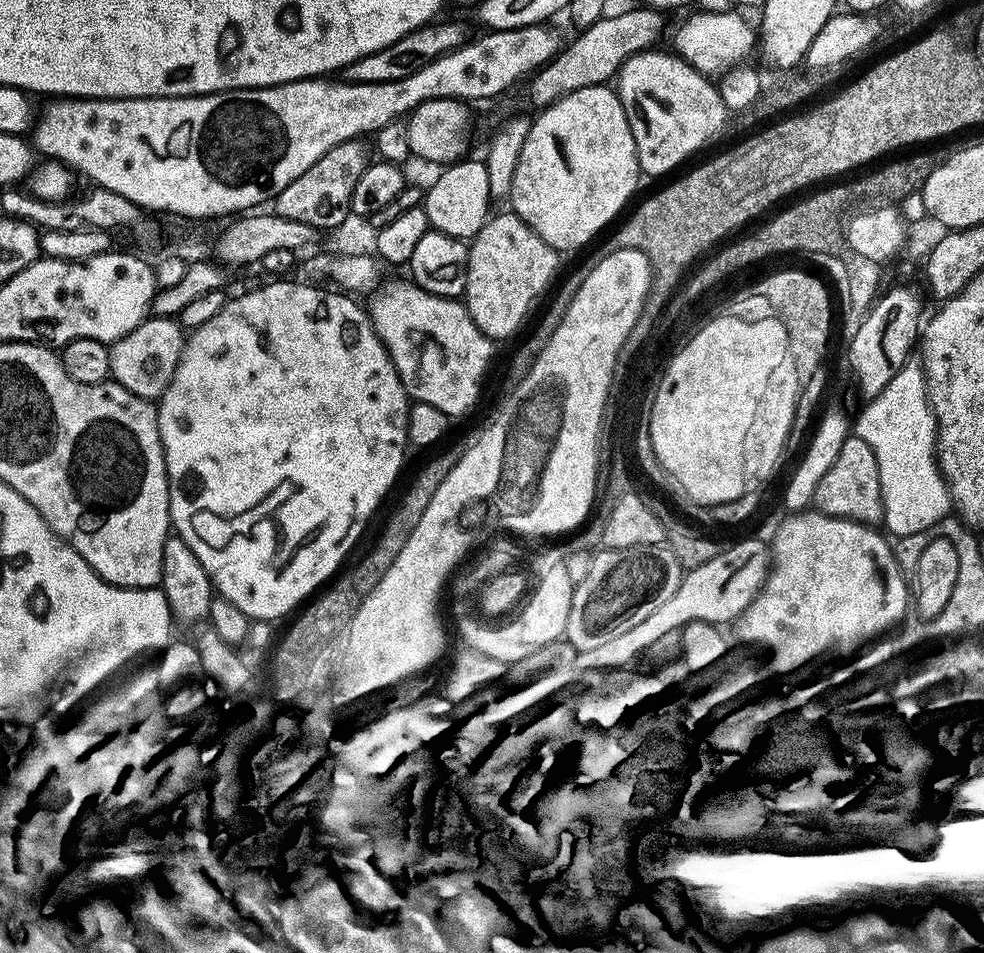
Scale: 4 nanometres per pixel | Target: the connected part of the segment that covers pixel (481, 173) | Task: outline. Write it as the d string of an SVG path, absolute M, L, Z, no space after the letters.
M464 158L447 165L441 171L444 173L429 188L427 186L422 203L429 225L435 231L450 234L465 242L471 241L472 237L478 234L478 230L482 230L490 215L488 204L493 203L490 194L490 178L486 174L483 159L468 159Z

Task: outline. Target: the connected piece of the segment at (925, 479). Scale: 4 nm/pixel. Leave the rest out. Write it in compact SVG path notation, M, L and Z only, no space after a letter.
M910 358L886 389L865 404L857 420L855 417L854 434L870 446L878 462L885 529L899 538L931 531L954 505L939 468L939 428L928 398L923 363Z

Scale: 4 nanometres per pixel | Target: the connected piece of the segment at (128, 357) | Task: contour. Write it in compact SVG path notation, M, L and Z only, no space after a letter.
M155 315L145 318L134 331L110 344L108 353L111 379L133 392L135 396L155 401L163 396L168 388L180 361L180 355L184 353L185 343L185 329L181 328L175 319Z

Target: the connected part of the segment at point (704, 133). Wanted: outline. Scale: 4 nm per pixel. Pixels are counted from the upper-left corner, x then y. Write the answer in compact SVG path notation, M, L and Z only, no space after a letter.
M671 51L636 52L620 68L614 80L614 91L619 96L630 130L636 143L636 157L645 177L664 176L676 168L687 156L692 156L707 140L712 140L724 128L724 119L730 116L720 97L720 89L707 75Z

